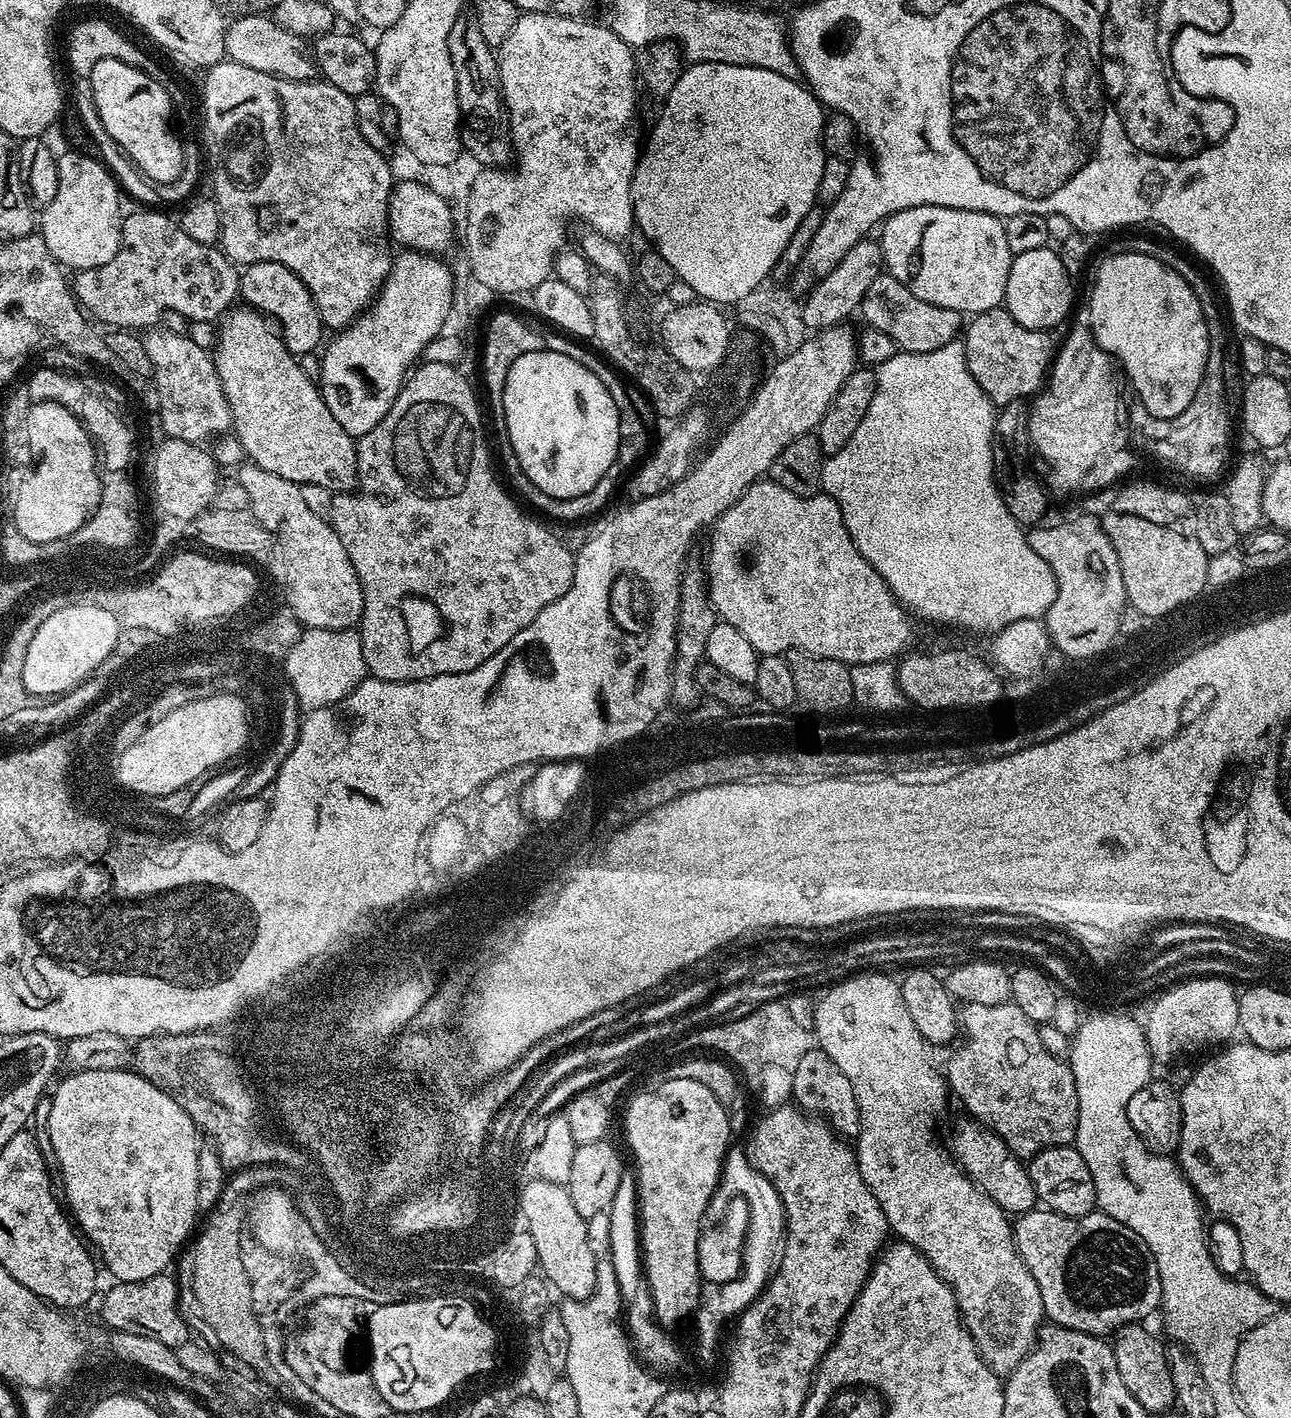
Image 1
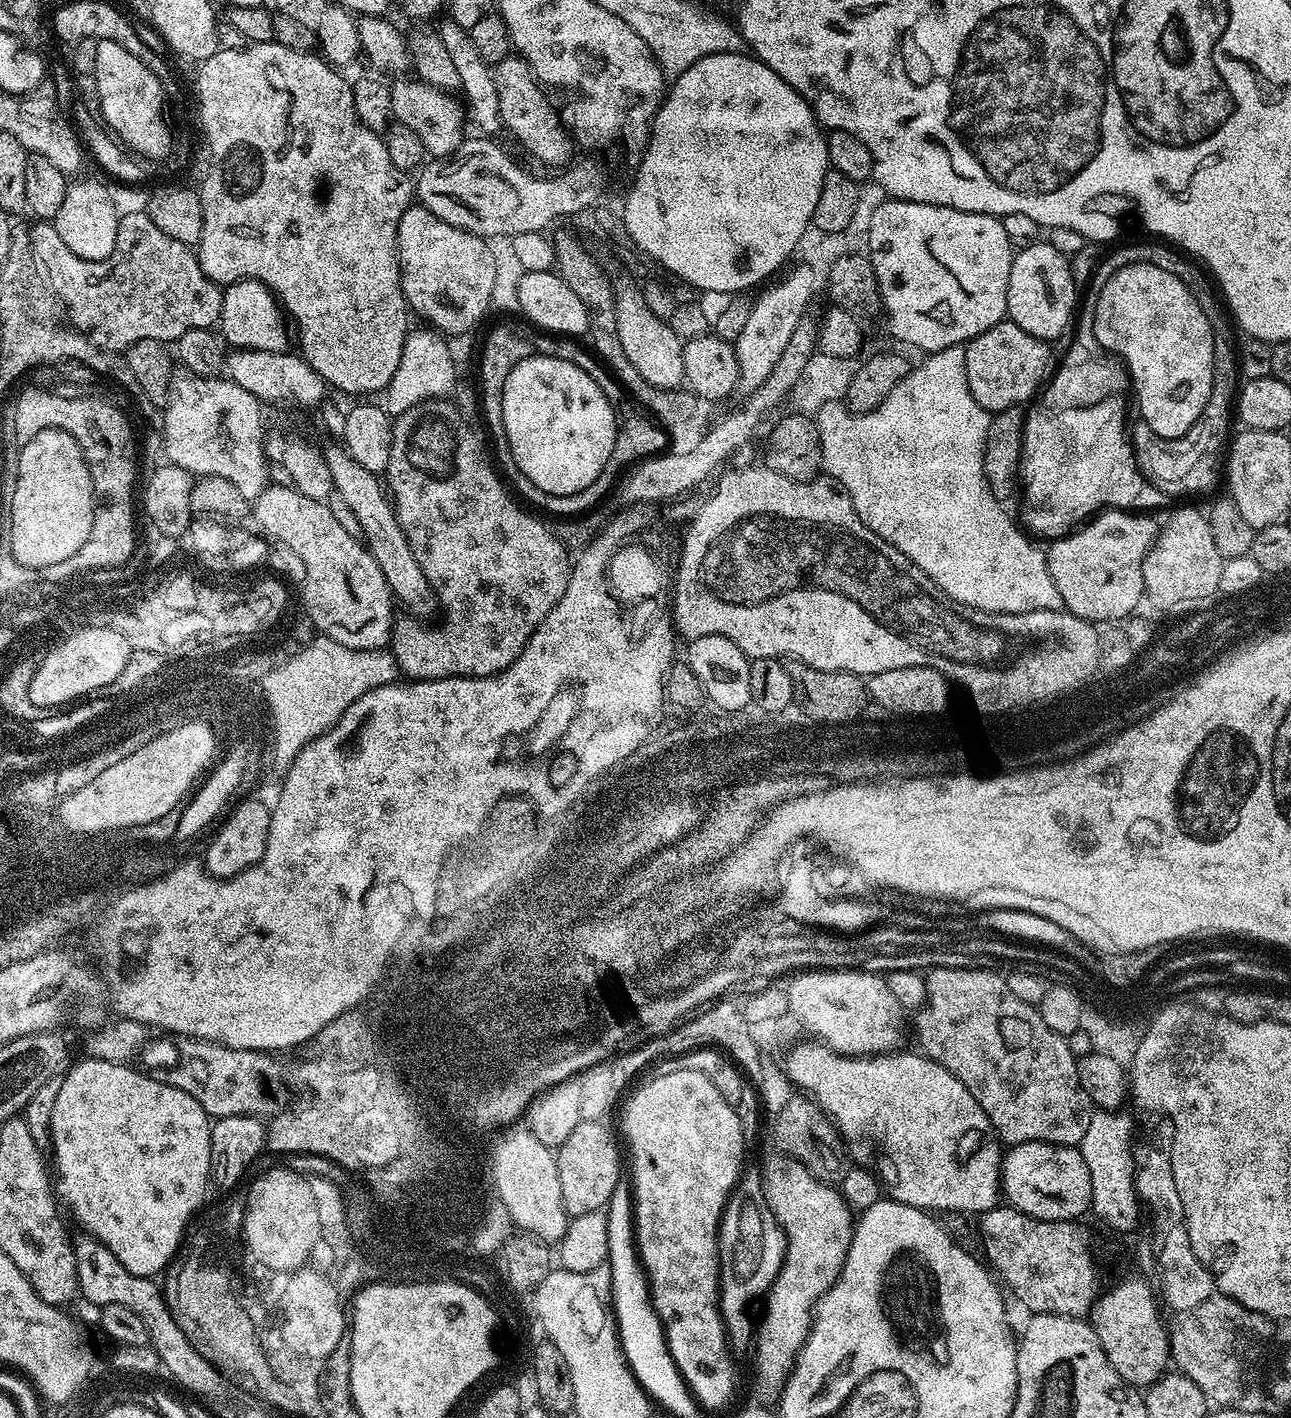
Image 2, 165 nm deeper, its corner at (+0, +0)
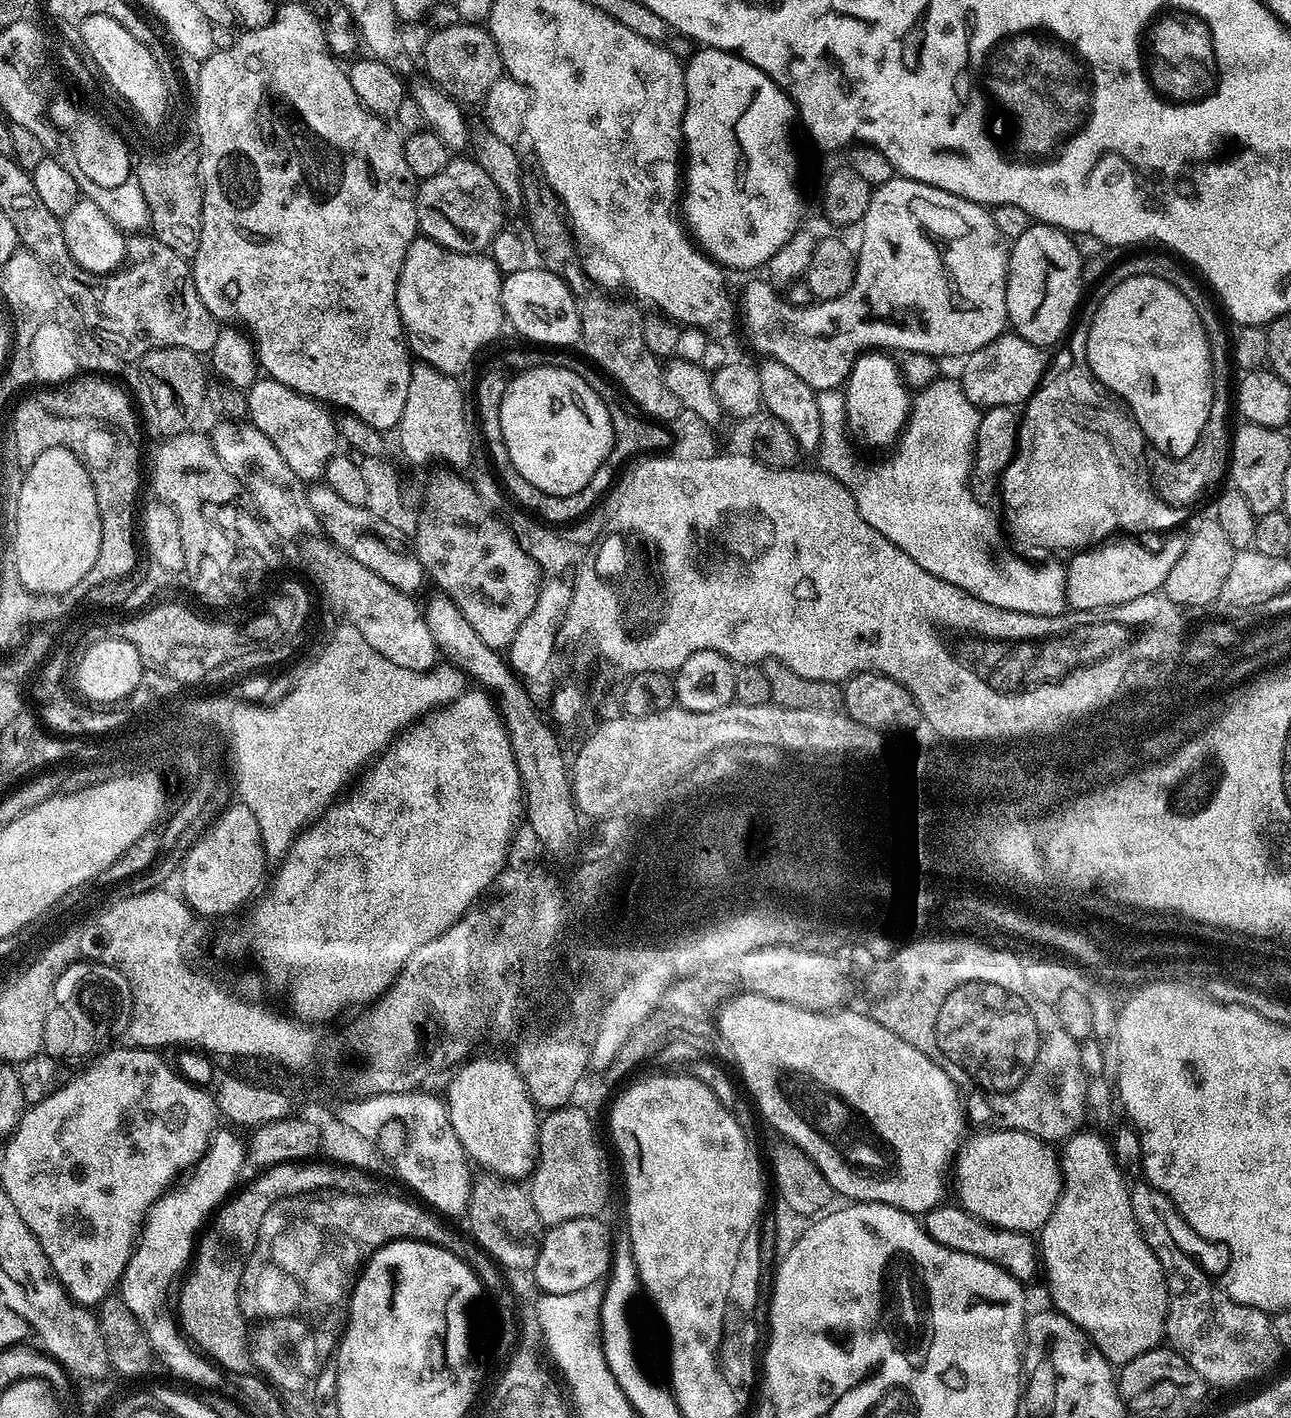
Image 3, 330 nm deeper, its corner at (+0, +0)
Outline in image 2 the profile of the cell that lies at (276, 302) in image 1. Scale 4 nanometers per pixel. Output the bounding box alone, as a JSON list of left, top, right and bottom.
[218,280,290,352]

